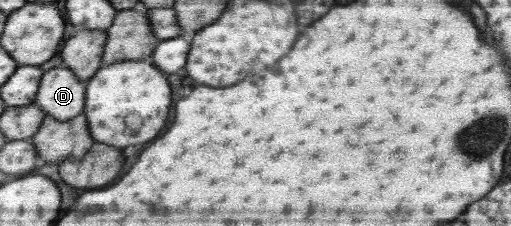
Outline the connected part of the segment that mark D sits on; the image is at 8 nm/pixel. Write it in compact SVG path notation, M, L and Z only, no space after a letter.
M54 67L43 73L34 104L47 115L57 120L69 120L84 112L87 81L79 80L71 68Z

